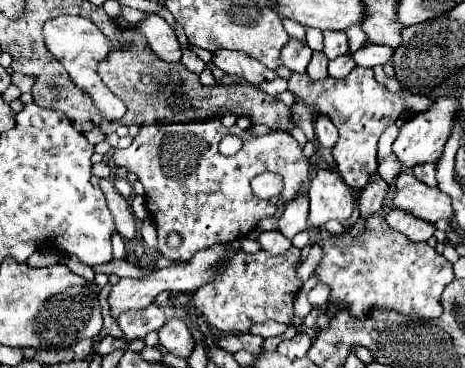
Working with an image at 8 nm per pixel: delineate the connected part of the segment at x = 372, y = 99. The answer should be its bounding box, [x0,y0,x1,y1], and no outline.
[288,66,432,190]

